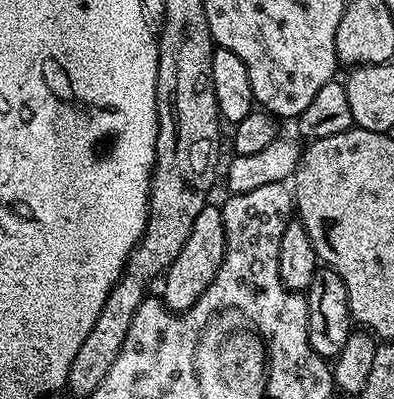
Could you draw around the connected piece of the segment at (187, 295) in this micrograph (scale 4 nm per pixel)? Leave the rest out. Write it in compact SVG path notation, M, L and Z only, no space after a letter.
M209 202L206 203L203 210L199 210L195 223L191 225L191 234L187 234L187 242L183 242L183 250L179 250L179 258L175 258L171 262L171 266L165 269L163 273L165 285L159 292L160 299L164 300L165 305L173 312L191 310L191 306L195 306L195 302L199 302L199 298L203 298L207 286L211 286L211 282L215 282L215 274L219 274L219 266L223 266L224 257L225 227L223 226L223 214L216 203L213 205L213 202Z

